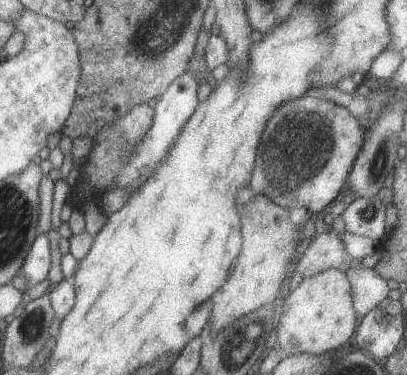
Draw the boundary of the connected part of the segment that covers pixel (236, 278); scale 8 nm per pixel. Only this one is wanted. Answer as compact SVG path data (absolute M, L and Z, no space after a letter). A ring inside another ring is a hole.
M250 186L238 190L236 210L242 220L242 250L236 260L232 274L211 296L213 304L209 322L213 337L236 319L251 313L260 307L277 305L276 296L286 278L286 268L295 254L302 236L302 225L295 225L290 220L289 209L276 206L270 198L257 193ZM274 302L274 304L272 304Z

